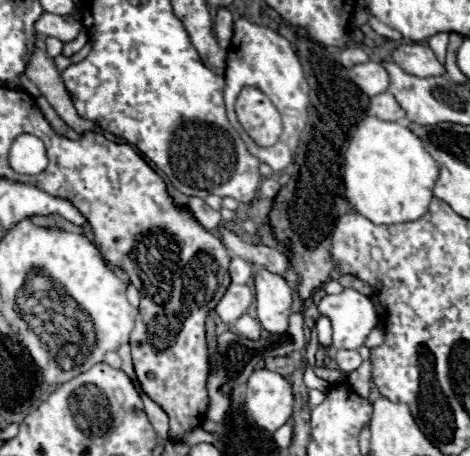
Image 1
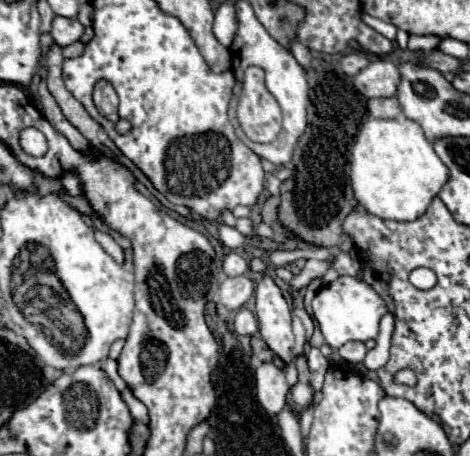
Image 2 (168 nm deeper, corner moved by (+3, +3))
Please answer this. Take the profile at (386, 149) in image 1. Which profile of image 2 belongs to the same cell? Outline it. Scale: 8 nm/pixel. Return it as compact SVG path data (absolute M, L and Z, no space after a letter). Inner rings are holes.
M369 119L351 149L351 187L355 199L381 219L415 221L419 219L433 197L449 179L447 165L437 157L433 145L415 121L397 119Z

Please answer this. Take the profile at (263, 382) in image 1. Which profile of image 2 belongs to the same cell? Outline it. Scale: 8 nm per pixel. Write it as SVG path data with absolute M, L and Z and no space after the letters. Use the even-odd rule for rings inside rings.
M263 363L255 371L255 385L257 385L257 399L267 413L275 415L285 407L289 383L285 379L283 369L275 367L273 363Z

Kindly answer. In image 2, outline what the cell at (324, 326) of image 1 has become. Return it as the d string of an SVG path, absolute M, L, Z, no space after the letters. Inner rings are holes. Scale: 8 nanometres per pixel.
M311 347L309 353L307 353L307 363L309 363L309 371L311 371L311 385L315 391L321 389L323 385L323 377L329 369L329 363L327 359L321 355L321 351L317 347Z

